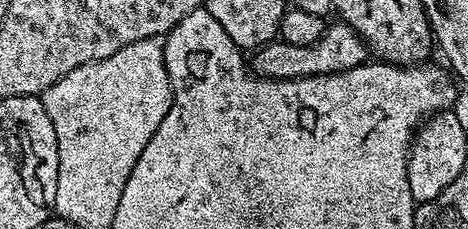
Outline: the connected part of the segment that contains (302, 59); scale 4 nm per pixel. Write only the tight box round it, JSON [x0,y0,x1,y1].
[252,22,368,80]

